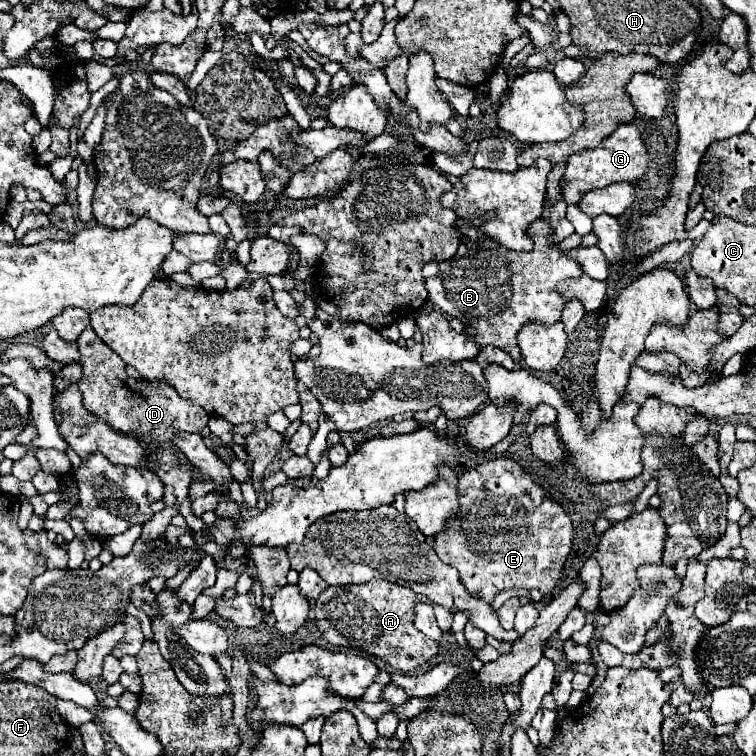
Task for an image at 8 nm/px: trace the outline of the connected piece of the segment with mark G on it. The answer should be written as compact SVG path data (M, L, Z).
M621 123L607 139L601 141L599 147L587 149L585 153L575 153L567 161L565 169L565 189L563 189L563 199L567 205L579 205L583 195L591 189L597 187L607 187L615 181L629 181L635 183L641 179L641 175L647 171L647 149L645 143L637 131L635 125L631 123Z

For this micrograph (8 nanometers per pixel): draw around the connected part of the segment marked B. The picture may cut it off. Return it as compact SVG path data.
M535 221L529 227L529 235L535 241L535 249L529 253L507 249L493 239L489 239L483 249L463 249L461 243L455 257L439 263L439 275L425 281L429 299L435 307L461 319L467 325L467 333L475 335L481 347L495 345L505 349L515 361L521 359L521 349L517 345L517 331L521 325L527 321L543 325L559 321L563 297L559 295L557 285L583 275L581 265L569 251L561 251L559 243L551 241L553 229L549 227L549 221Z

